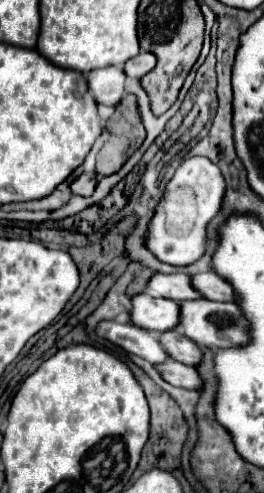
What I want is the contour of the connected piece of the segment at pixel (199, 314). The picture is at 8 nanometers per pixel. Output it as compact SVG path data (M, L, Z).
M206 298L200 300L184 300L180 302L180 324L178 328L194 342L204 344L208 348L228 348L236 344L244 344L248 340L248 322L240 314L234 302L212 302Z

